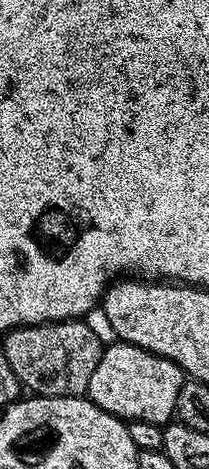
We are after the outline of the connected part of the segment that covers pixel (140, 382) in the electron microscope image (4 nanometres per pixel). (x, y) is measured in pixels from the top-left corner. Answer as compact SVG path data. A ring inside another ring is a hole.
M117 340L101 353L98 368L94 368L94 376L90 376L87 397L118 419L167 424L173 421L178 392L185 380L184 371L170 359Z

